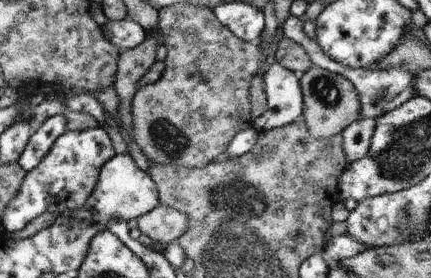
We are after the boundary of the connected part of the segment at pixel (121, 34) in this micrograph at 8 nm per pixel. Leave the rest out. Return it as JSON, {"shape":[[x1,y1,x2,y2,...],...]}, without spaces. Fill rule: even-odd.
{"shape":[[130,19,108,20,101,27,104,37,120,50,130,50,138,47,147,37,146,29]]}

